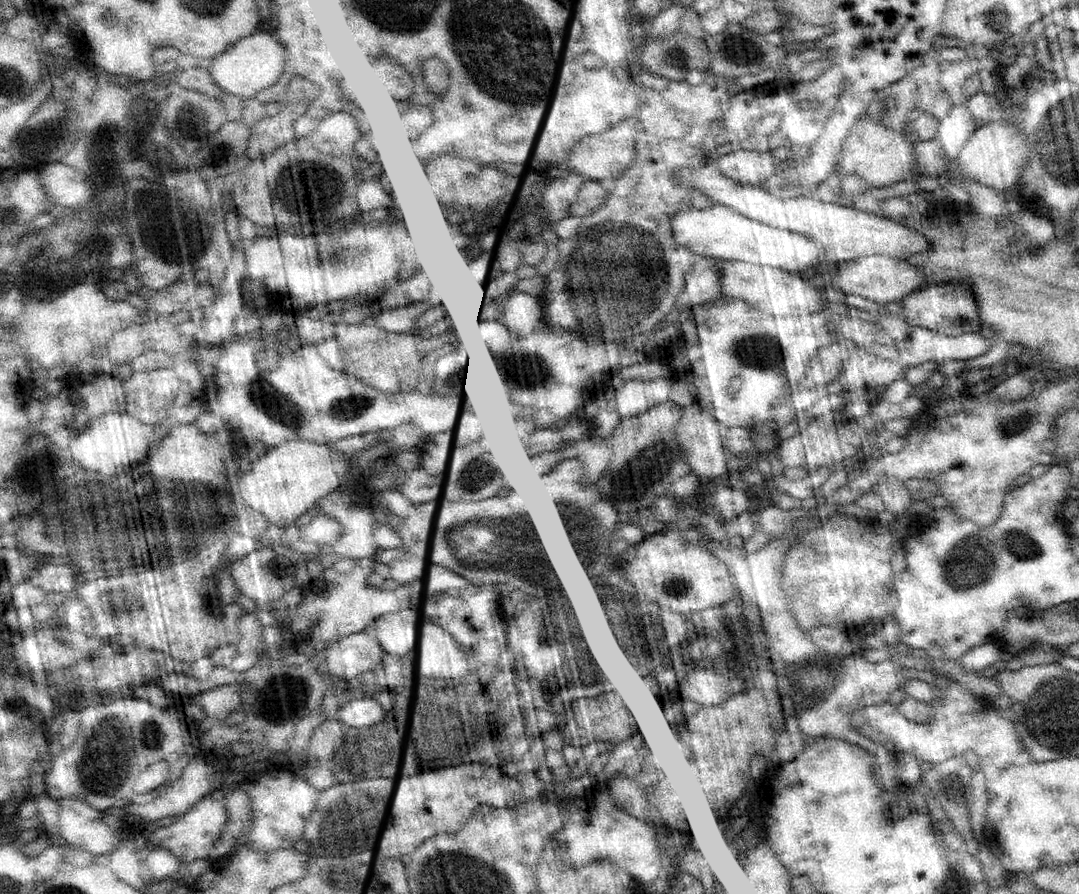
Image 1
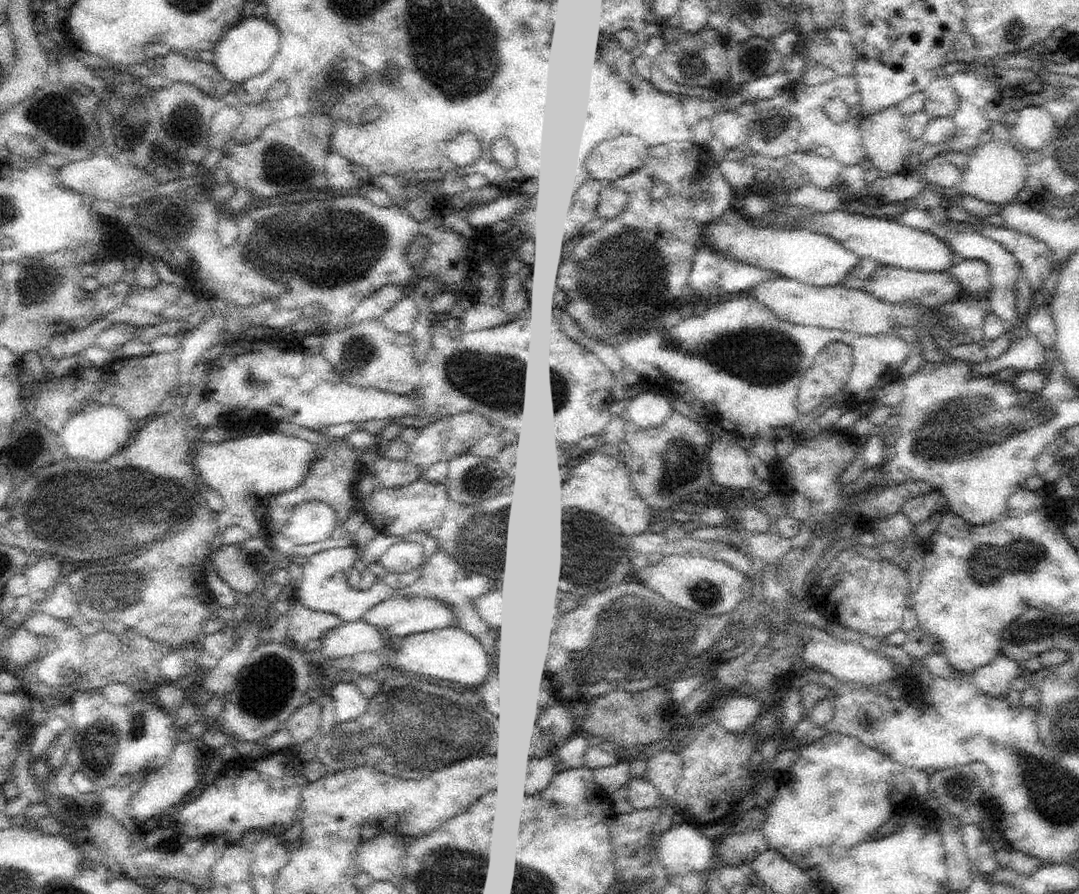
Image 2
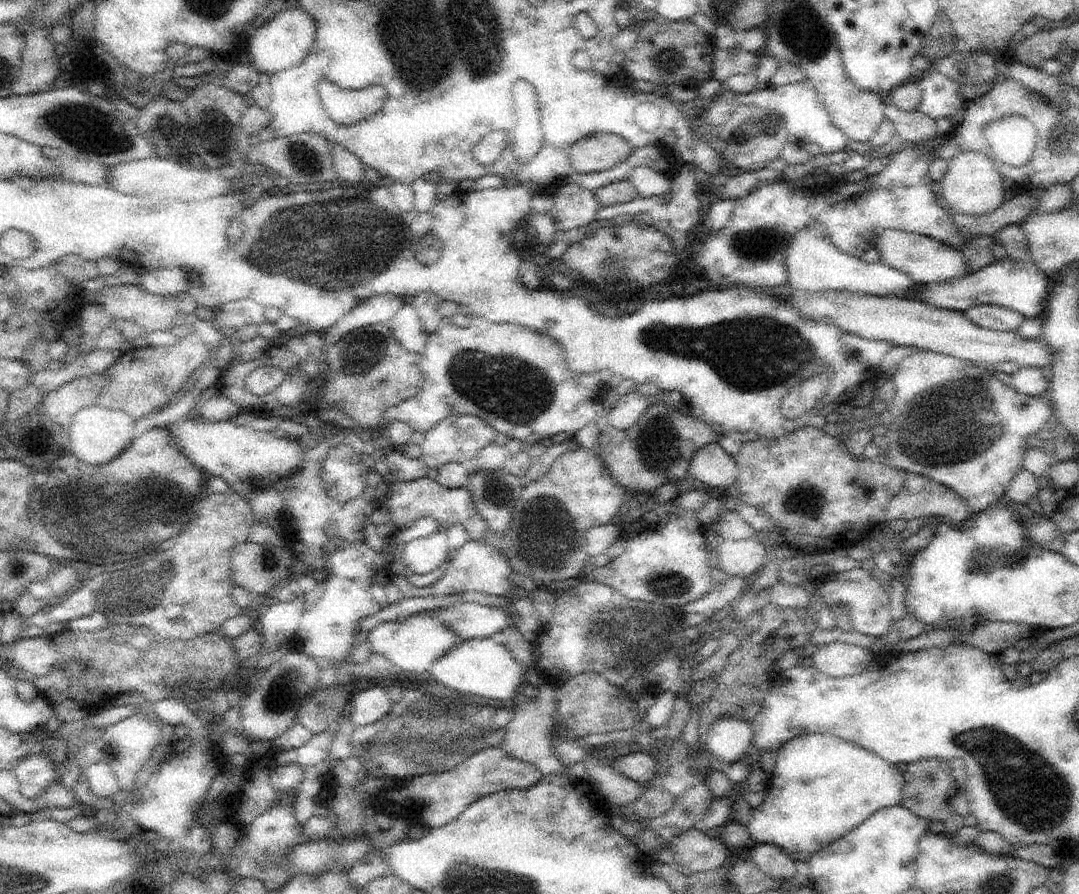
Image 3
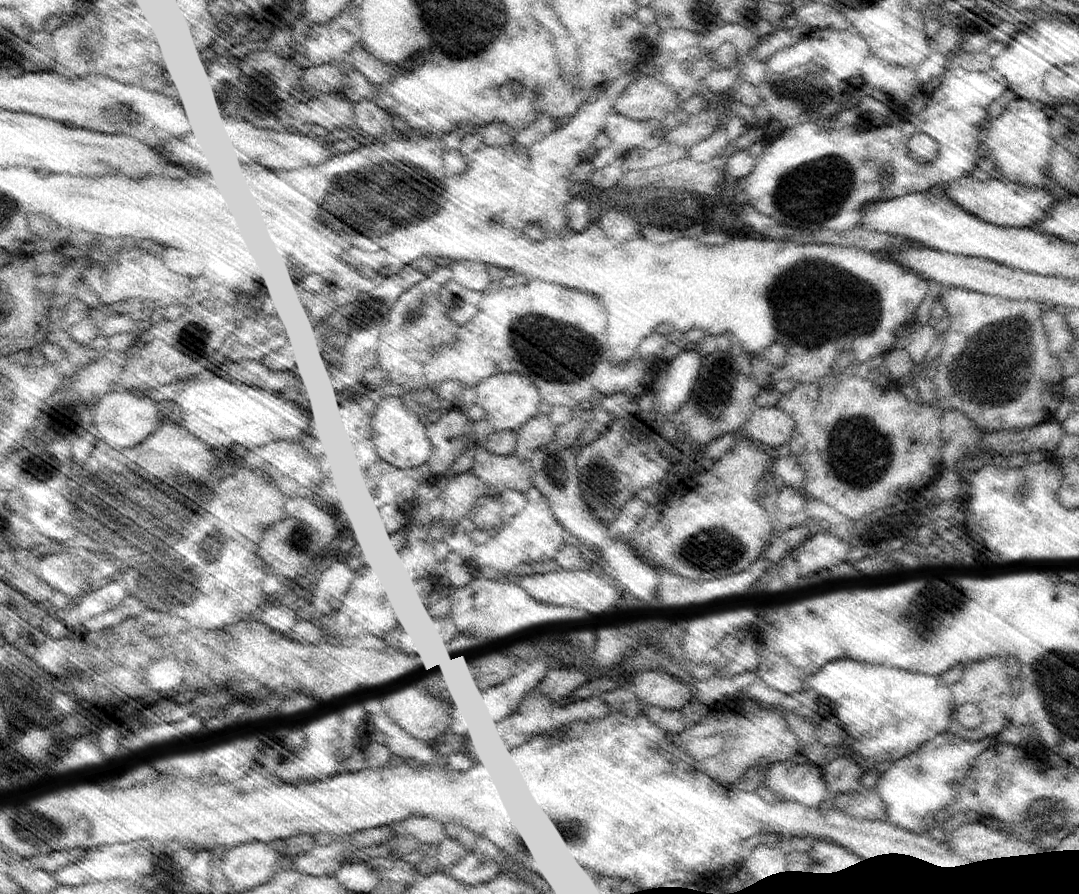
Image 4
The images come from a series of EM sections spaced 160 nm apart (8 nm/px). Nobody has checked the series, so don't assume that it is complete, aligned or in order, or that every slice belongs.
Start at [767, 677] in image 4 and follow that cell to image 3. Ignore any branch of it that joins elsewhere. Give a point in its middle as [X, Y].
[729, 738]

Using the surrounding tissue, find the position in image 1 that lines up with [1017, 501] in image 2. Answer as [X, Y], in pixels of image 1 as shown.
[1011, 497]

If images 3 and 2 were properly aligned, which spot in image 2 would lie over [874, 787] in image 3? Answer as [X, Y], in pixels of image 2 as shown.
[891, 789]

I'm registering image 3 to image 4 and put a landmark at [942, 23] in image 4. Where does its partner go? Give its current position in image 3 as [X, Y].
[895, 85]

